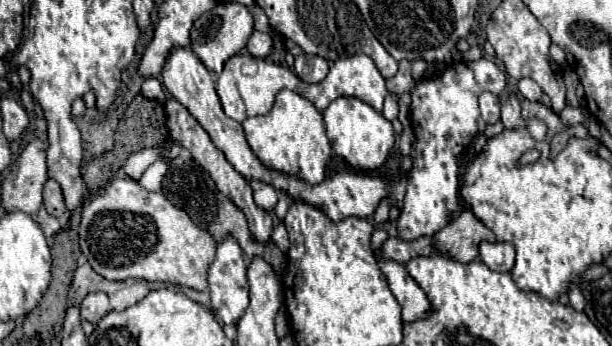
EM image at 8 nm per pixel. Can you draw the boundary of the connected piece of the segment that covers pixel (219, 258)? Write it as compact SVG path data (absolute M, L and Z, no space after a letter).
M227 237L217 245L215 261L209 267L209 293L213 311L225 325L237 325L245 307L249 307L249 283L247 283L247 265L241 247L233 237Z

